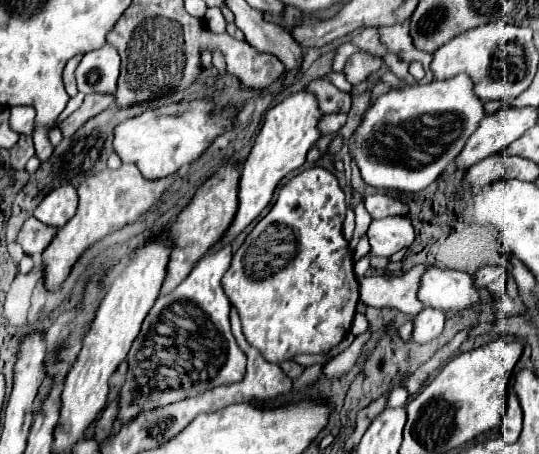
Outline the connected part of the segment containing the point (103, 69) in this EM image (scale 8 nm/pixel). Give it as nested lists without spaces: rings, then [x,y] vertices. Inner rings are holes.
[[[106,43],[104,47],[90,51],[82,57],[76,69],[78,91],[84,95],[114,93],[118,75],[120,75],[120,55],[116,47]]]

